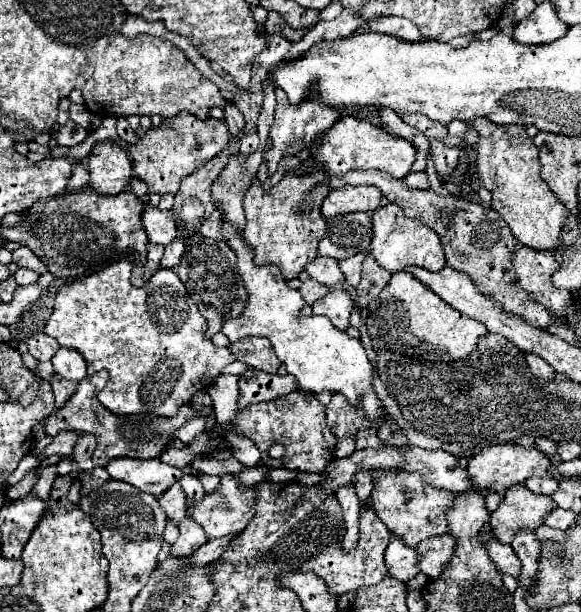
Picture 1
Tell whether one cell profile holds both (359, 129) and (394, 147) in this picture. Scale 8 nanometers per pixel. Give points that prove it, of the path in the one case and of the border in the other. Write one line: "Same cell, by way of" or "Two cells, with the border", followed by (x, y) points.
Same cell, by way of (376, 145)

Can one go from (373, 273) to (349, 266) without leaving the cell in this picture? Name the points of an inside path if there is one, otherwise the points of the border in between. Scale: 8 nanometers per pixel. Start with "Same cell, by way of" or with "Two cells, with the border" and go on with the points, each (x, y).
Two cells, with the border (356, 287), (359, 285), (361, 279), (362, 263), (366, 255)

